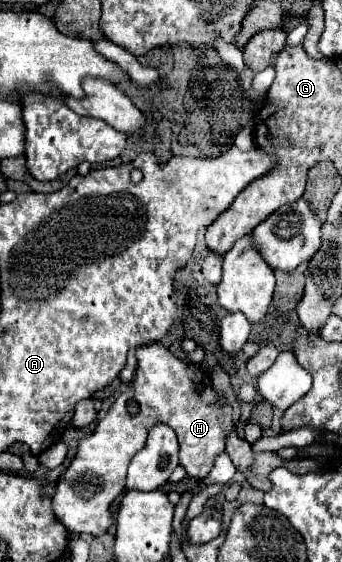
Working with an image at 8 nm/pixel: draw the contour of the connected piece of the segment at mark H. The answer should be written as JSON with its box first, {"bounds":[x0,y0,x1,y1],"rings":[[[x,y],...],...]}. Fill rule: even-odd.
{"bounds":[51,345,233,537],"rings":[[[149,345],[149,347],[137,349],[137,375],[135,375],[131,389],[127,393],[119,395],[117,401],[111,405],[111,409],[107,411],[107,415],[97,423],[95,431],[89,437],[83,437],[79,441],[79,453],[69,463],[67,471],[59,477],[59,483],[57,483],[57,489],[55,489],[51,503],[53,503],[53,511],[55,511],[57,519],[65,525],[67,531],[99,537],[113,525],[113,519],[109,515],[109,505],[123,491],[129,461],[143,447],[143,441],[147,437],[147,429],[159,421],[167,423],[169,427],[173,427],[177,431],[179,461],[187,469],[187,475],[195,477],[195,479],[201,479],[209,473],[215,455],[225,449],[225,437],[233,429],[231,407],[217,405],[217,393],[213,391],[211,381],[205,375],[199,377],[199,367],[181,363],[171,351],[167,351],[161,345]],[[129,399],[135,399],[139,403],[137,413],[129,413],[129,409],[127,409]]]}

